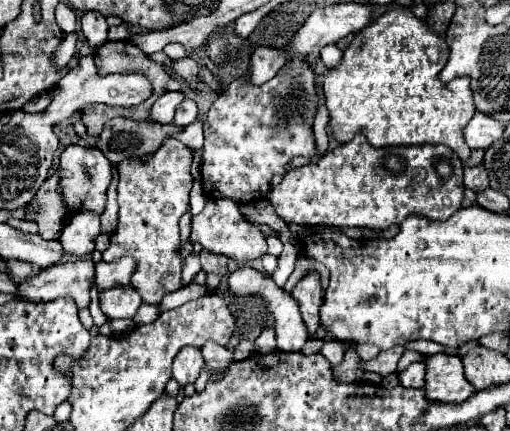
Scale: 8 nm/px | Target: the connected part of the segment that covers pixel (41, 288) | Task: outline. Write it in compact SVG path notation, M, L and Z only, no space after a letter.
M76 260L54 264L42 268L36 276L28 278L18 286L18 294L26 302L50 302L58 296L72 296L78 308L86 308L90 304L90 286L94 280L94 262L92 260Z

